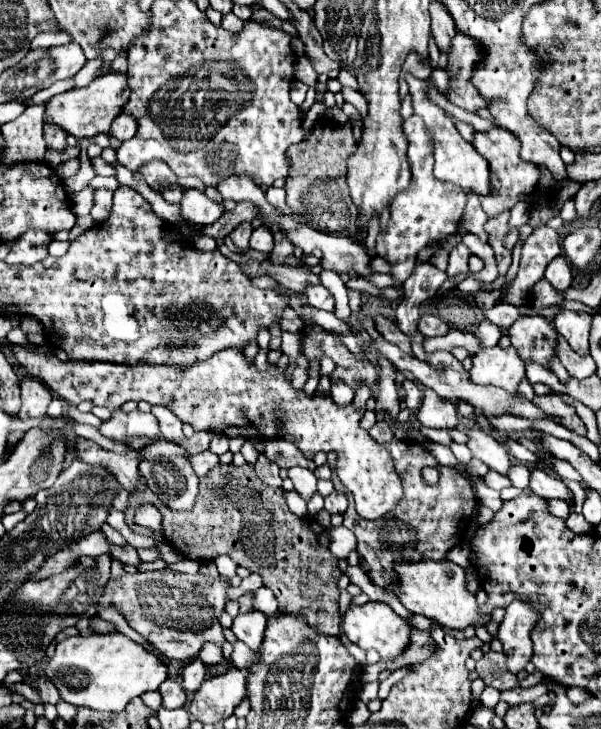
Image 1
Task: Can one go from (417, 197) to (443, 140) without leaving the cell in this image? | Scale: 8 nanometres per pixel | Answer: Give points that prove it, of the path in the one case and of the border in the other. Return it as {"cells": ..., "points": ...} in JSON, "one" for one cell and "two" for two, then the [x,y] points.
{"cells":"two","points":[[424,121],[425,127],[429,130],[430,136],[433,138],[434,176],[438,180],[440,180],[440,182],[445,182],[445,185],[453,185]]}

